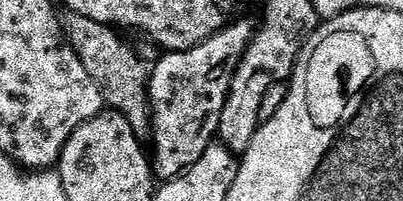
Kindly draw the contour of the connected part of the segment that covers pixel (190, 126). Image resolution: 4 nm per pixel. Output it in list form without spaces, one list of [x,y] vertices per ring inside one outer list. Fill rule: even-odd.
[[[235,21],[228,24],[226,27],[219,30],[207,41],[203,41],[199,45],[195,45],[192,49],[185,51],[177,51],[176,53],[167,51],[162,54],[156,65],[150,70],[151,74],[151,96],[149,98],[151,103],[151,132],[149,134],[149,141],[155,144],[155,153],[153,152],[153,172],[160,182],[166,183],[171,181],[174,177],[180,177],[182,173],[186,173],[189,167],[193,167],[193,163],[197,163],[197,159],[201,159],[201,155],[205,155],[205,151],[216,140],[219,131],[219,120],[221,119],[221,107],[225,107],[227,96],[229,95],[229,87],[233,83],[233,75],[237,71],[240,59],[245,55],[248,41],[252,41],[255,37],[257,28],[256,22],[251,21]]]

